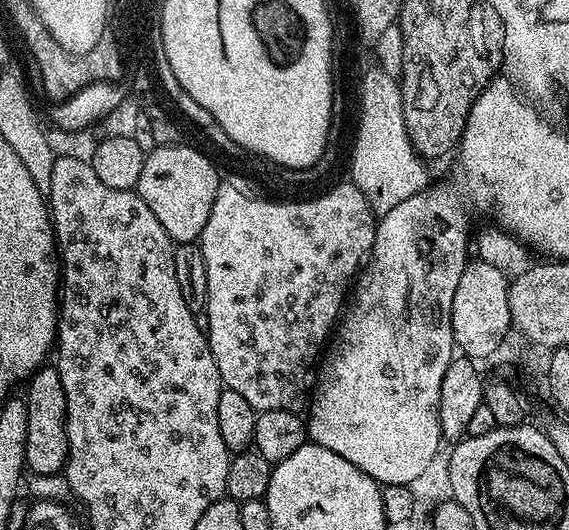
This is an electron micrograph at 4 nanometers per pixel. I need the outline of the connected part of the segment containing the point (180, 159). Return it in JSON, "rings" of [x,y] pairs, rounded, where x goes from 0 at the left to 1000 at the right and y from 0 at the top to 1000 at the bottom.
{"rings":[[[329,270],[274,277],[258,289],[237,360],[271,396],[271,411],[285,419],[285,434],[309,460],[336,460],[350,455],[355,434],[369,411],[376,374],[390,351],[390,338],[373,311],[371,292],[330,279]]]}

